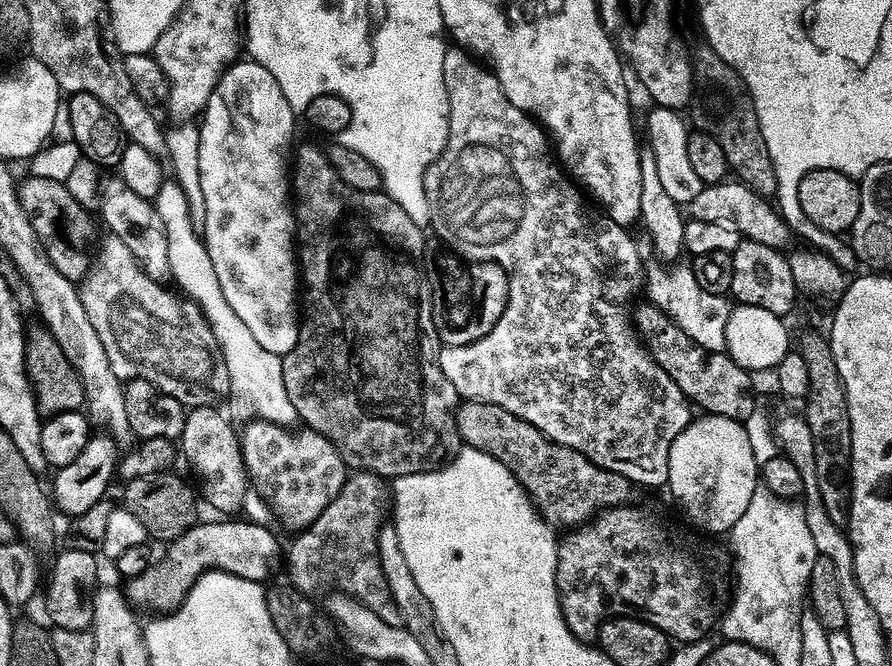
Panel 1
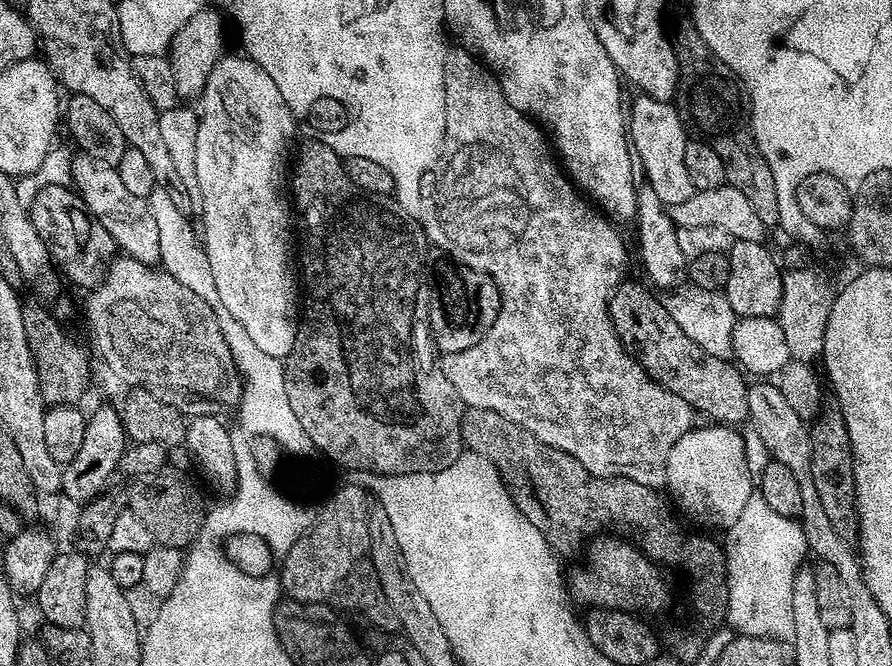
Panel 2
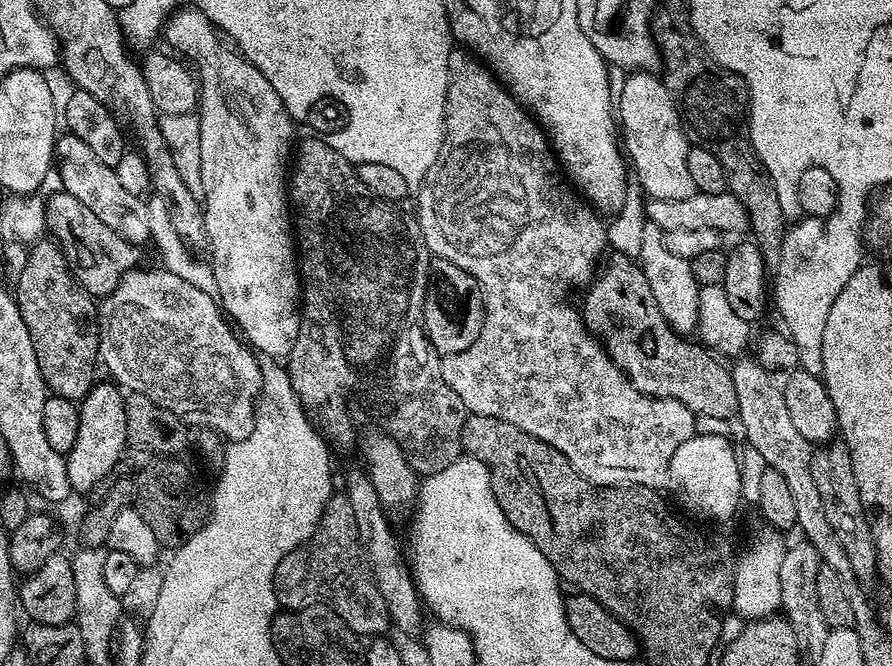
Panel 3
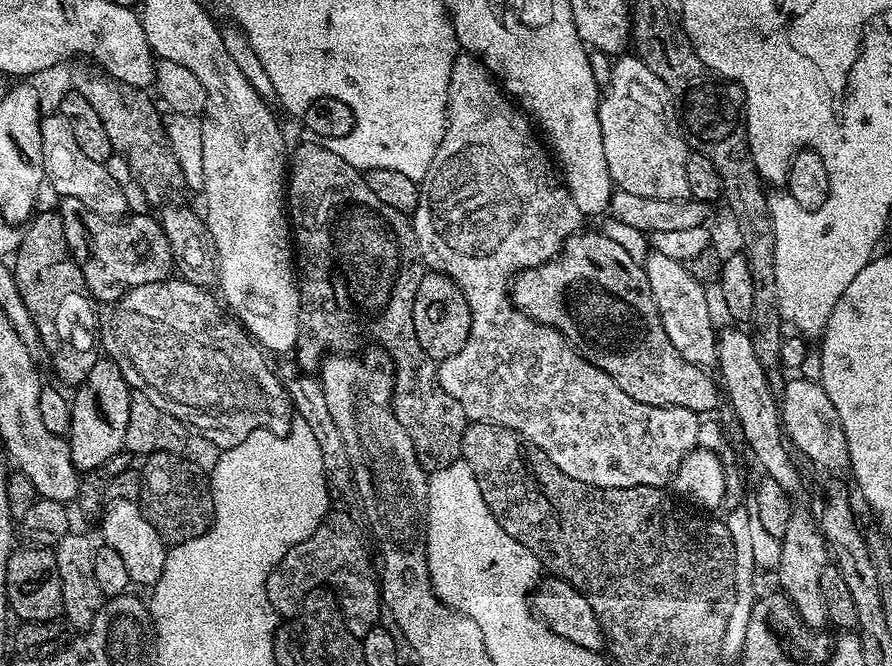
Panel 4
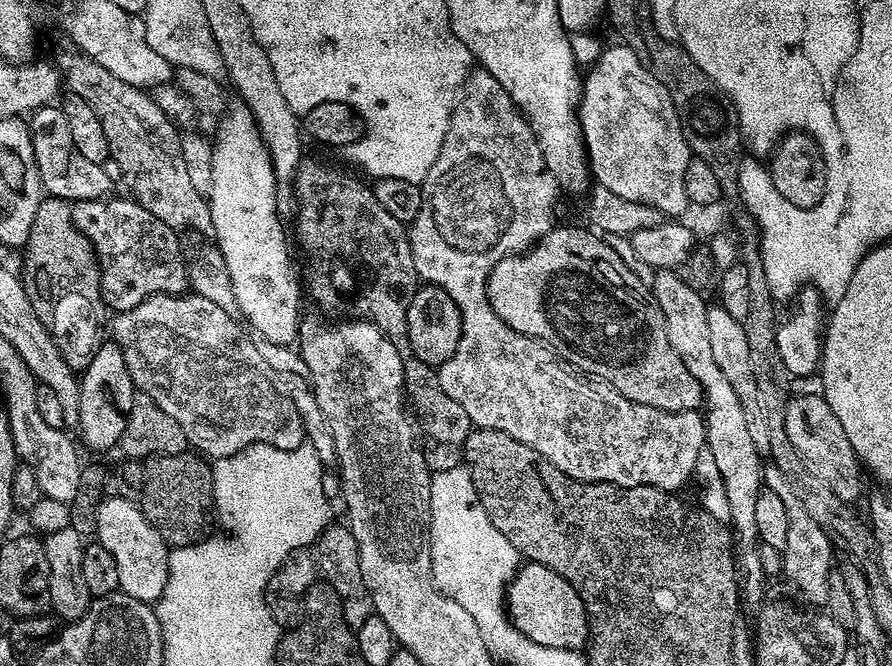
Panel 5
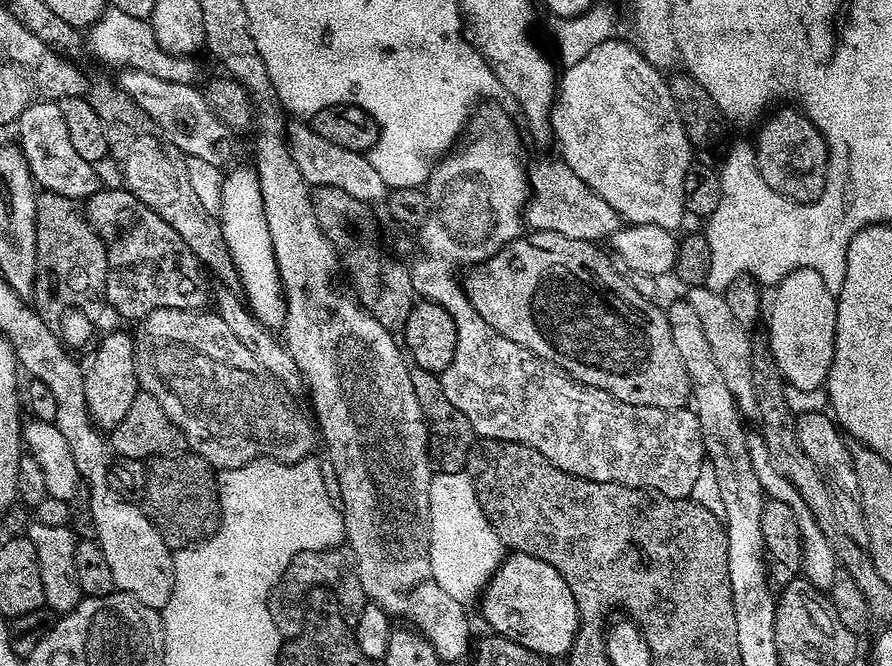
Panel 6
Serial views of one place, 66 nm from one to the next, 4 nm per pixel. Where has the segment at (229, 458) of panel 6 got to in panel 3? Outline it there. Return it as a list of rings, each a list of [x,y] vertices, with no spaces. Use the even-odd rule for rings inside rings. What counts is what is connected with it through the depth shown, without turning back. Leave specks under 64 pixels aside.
[[[163,267],[146,268],[128,272],[118,282],[118,286],[108,296],[103,297],[98,304],[98,323],[100,325],[100,355],[99,359],[108,367],[108,372],[117,385],[123,386],[129,393],[137,392],[170,410],[174,415],[179,416],[185,424],[197,426],[200,430],[211,430],[219,437],[228,442],[245,440],[256,427],[258,407],[256,399],[261,399],[264,379],[260,373],[260,360],[257,353],[238,335],[237,329],[230,323],[229,317],[222,311],[217,297],[211,292],[198,290],[198,286],[190,286],[186,278],[178,278],[178,274],[165,272]]]

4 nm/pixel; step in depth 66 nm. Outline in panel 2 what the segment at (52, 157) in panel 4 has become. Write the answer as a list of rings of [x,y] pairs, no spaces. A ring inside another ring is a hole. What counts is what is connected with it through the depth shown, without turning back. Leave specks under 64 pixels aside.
[[[83,154],[77,155],[73,162],[71,183],[78,191],[80,199],[84,201],[84,207],[100,221],[102,226],[106,226],[117,249],[123,255],[143,264],[156,266],[161,263],[158,222],[150,210],[147,199],[130,194],[126,190],[116,166],[98,162]]]

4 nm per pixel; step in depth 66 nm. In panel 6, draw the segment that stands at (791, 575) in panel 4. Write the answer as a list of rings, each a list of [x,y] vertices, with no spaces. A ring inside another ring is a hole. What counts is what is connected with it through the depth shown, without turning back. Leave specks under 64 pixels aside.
[[[749,431],[747,437],[750,466],[754,466],[754,474],[758,474],[758,482],[765,497],[769,500],[786,502],[786,506],[794,510],[794,522],[798,522],[798,534],[802,538],[802,573],[804,572],[805,578],[809,580],[807,583],[813,589],[816,587],[816,590],[831,590],[838,565],[834,550],[830,550],[830,542],[826,542],[826,534],[822,534],[822,526],[818,526],[814,514],[810,514],[810,506],[806,506],[802,494],[798,494],[798,490],[786,478],[782,478],[782,474],[778,474],[778,466],[770,462],[770,450],[766,450],[766,442],[761,438],[759,431]]]

